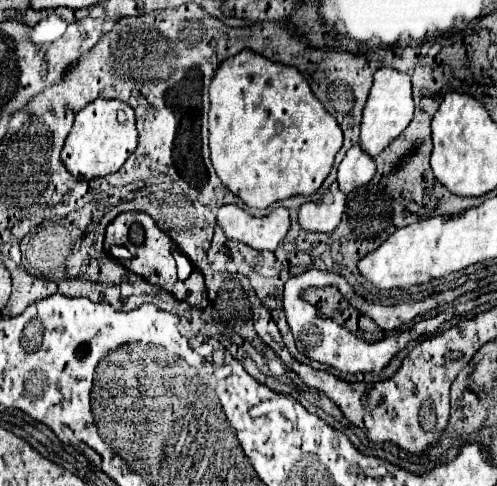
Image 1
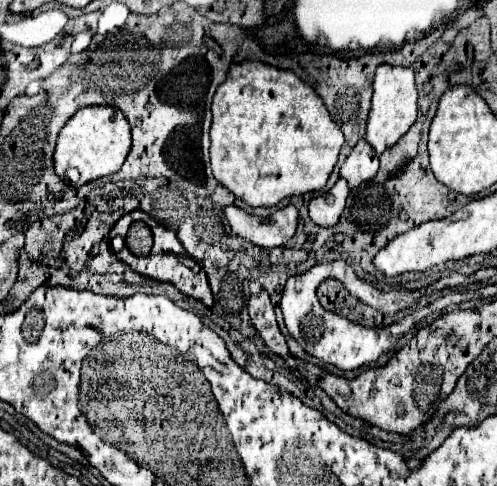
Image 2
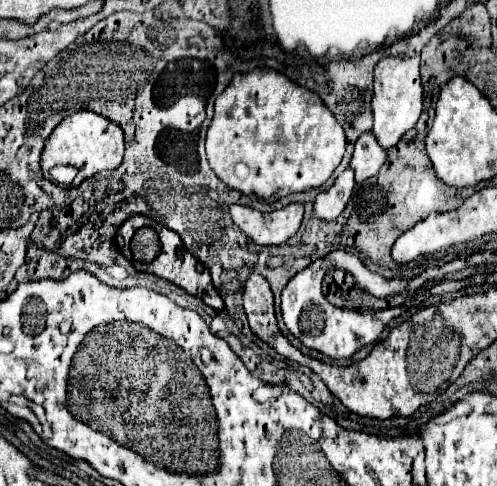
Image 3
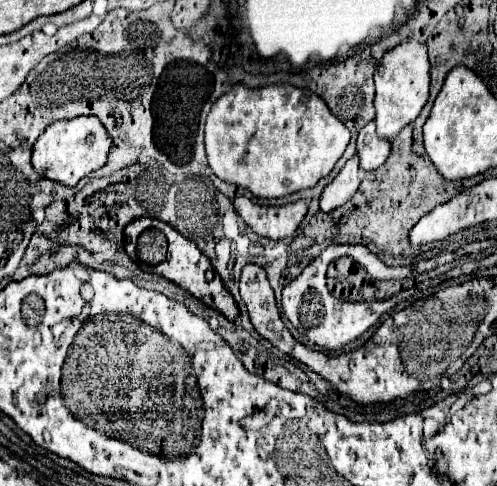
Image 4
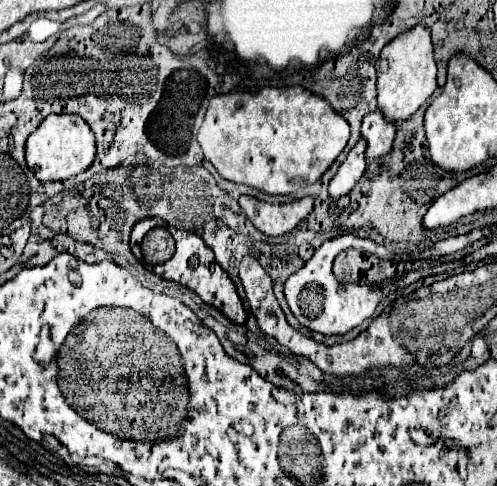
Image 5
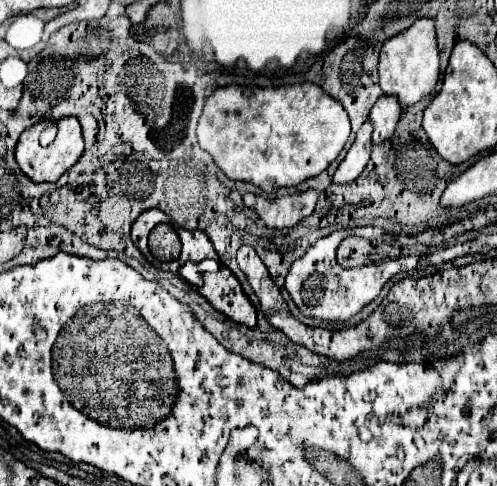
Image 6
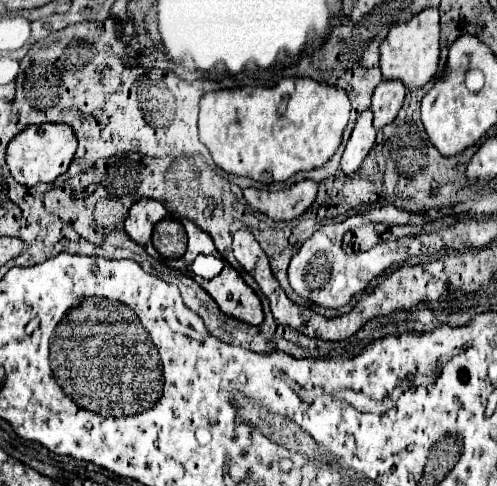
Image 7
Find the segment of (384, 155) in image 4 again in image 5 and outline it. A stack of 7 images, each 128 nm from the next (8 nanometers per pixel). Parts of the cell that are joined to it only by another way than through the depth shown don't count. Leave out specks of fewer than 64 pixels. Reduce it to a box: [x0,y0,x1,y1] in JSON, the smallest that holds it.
[362,110,396,158]

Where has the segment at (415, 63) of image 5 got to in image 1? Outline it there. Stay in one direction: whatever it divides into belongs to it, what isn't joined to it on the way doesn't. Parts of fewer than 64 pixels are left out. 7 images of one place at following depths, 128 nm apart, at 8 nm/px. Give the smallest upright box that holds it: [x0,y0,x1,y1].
[360,68,414,156]

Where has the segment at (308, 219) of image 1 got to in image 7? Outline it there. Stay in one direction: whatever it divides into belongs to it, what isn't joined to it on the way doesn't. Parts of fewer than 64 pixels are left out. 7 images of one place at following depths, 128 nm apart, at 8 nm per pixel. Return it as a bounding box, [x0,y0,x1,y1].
[340,110,376,174]

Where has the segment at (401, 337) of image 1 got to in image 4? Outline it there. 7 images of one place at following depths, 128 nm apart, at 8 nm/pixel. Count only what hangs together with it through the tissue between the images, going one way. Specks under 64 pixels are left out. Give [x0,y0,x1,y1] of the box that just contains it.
[282,244,394,350]

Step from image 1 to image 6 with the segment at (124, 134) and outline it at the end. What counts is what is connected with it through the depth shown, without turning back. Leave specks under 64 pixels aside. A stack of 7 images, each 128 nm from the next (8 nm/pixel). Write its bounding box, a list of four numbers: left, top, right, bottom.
[14,118,84,182]

